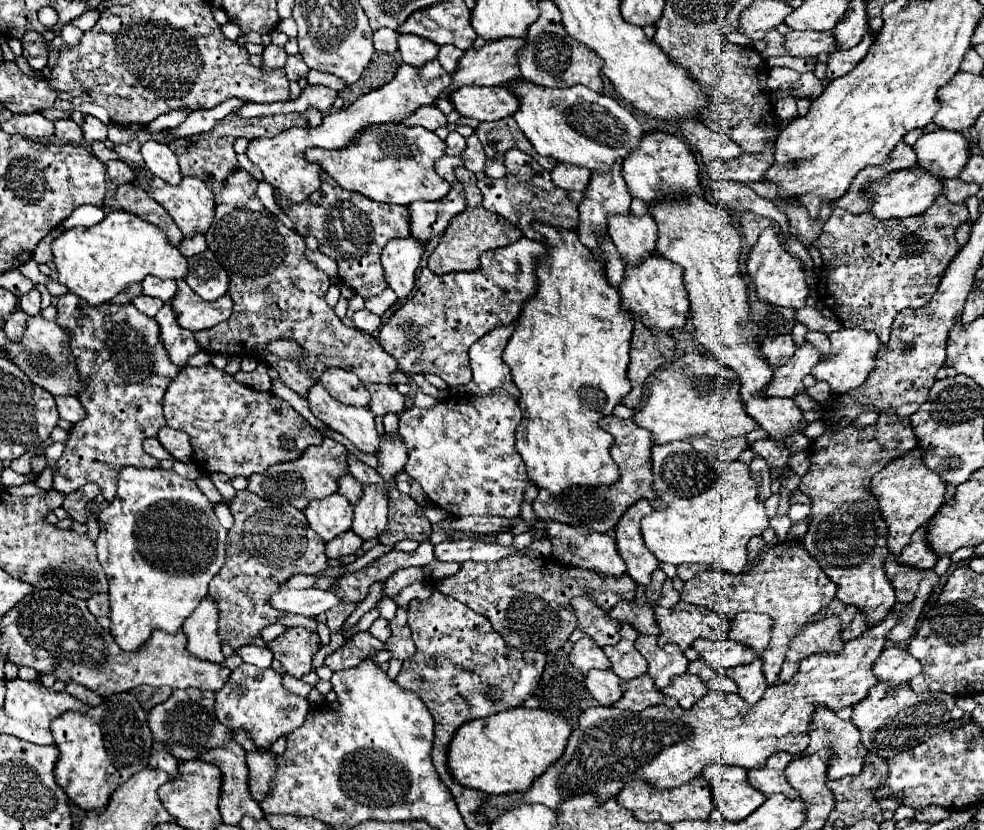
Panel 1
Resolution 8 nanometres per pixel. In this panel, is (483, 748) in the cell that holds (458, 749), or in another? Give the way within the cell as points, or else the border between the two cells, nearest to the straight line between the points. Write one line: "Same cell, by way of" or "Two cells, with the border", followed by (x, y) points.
Same cell, by way of (470, 748)

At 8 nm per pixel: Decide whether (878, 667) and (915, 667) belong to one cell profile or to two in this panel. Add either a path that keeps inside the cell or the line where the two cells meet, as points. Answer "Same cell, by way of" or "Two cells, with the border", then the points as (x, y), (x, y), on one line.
Same cell, by way of (899, 673)

